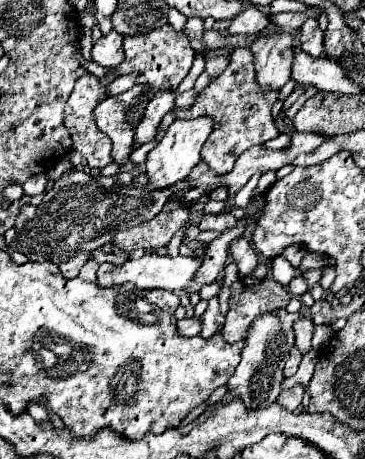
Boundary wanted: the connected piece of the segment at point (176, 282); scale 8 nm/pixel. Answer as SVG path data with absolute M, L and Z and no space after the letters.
M147 252L143 258L139 260L127 260L123 264L111 264L111 262L103 262L97 270L97 284L99 286L121 286L121 284L133 284L139 290L155 290L155 288L165 288L171 292L177 292L179 288L187 286L189 280L193 278L193 274L197 272L197 268L201 266L199 258L185 258L185 256L177 256L177 258L169 258L169 256L159 256L155 252Z

